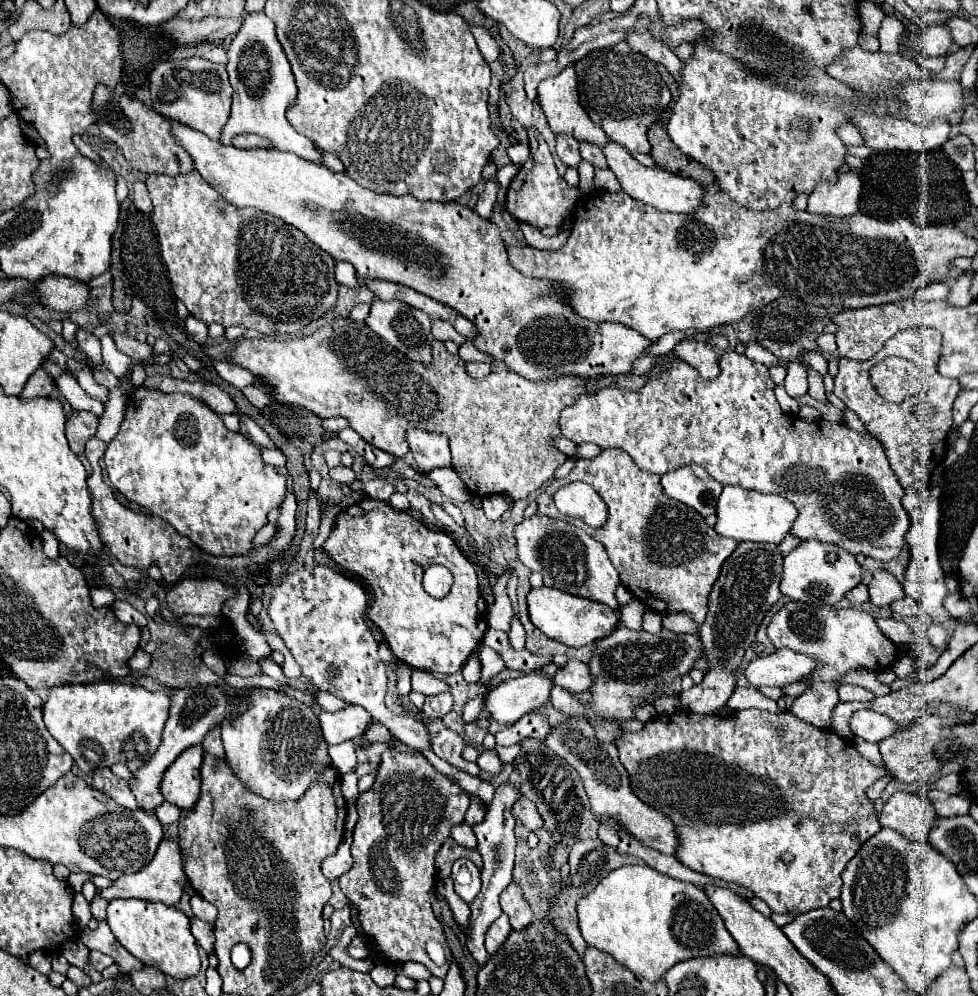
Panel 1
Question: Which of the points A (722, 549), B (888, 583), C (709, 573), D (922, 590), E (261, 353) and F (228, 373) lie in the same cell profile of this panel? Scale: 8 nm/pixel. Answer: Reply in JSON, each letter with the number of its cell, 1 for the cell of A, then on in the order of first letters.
{"A":1,"B":2,"C":1,"D":3,"E":4,"F":5}

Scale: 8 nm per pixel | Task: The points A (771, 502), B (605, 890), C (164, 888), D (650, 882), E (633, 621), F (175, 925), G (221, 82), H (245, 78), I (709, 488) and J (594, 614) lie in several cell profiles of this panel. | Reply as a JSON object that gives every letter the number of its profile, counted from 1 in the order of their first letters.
{"A":1,"B":2,"C":3,"D":2,"E":4,"F":5,"G":6,"H":7,"I":8,"J":9}

